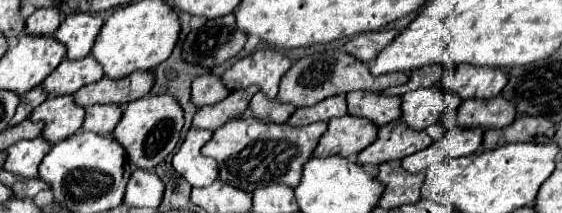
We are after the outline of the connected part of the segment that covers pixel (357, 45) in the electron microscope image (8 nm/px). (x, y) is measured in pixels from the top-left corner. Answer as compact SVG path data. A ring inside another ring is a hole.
M374 31L374 33L362 33L350 39L344 45L344 51L356 57L358 61L370 63L392 39L396 37L396 31Z

